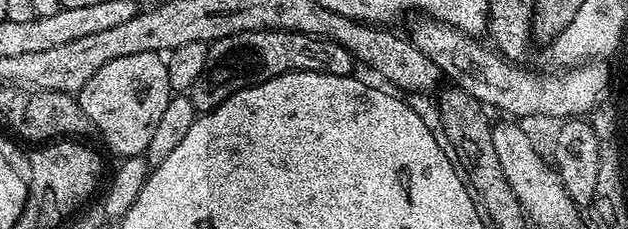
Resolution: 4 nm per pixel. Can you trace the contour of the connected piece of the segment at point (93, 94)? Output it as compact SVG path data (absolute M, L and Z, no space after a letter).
M157 51L132 53L132 57L116 57L116 61L108 61L108 65L96 69L95 75L88 81L88 85L84 85L82 90L77 92L76 98L84 113L88 113L94 131L102 134L103 141L118 157L132 159L145 156L148 141L152 141L152 132L156 130L156 125L172 98L165 58Z

